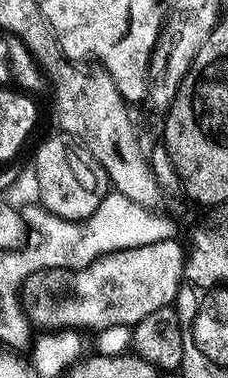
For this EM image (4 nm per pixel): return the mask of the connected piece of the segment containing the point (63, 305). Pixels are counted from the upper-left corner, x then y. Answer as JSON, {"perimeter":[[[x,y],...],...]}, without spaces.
{"perimeter":[[[166,238],[157,244],[106,254],[80,270],[45,270],[29,276],[21,301],[28,319],[41,328],[134,328],[149,312],[171,306],[178,299],[186,269],[187,254],[182,244],[175,238]]]}

